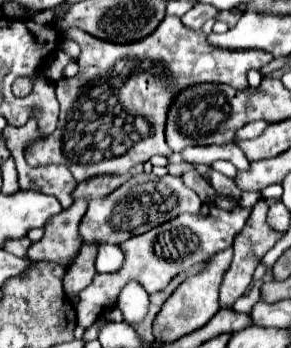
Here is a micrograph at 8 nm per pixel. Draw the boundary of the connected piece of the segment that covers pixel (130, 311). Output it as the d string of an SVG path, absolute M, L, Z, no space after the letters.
M130 281L120 291L118 309L122 311L126 323L130 323L130 325L140 323L148 313L148 305L150 305L148 293L142 289L142 285L138 285L138 281Z

